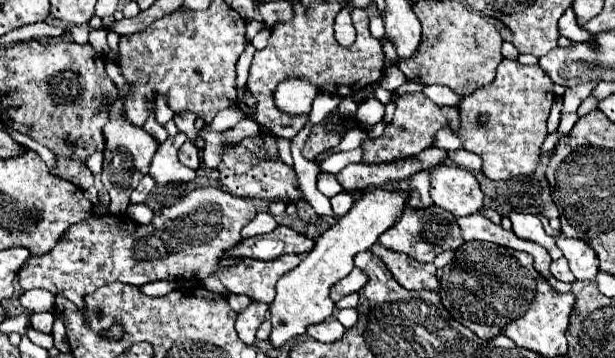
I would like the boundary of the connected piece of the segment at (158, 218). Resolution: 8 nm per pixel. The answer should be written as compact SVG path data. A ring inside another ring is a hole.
M154 187L146 199L146 205L156 209L148 225L122 223L124 215L92 215L74 223L48 255L26 259L18 273L20 287L24 291L40 287L84 307L86 293L114 281L136 287L158 279L202 281L216 269L222 253L242 239L240 229L258 213L250 199L230 195L218 187L200 187L172 205L164 205L162 201L160 187ZM206 225L220 225L220 229L210 231Z

